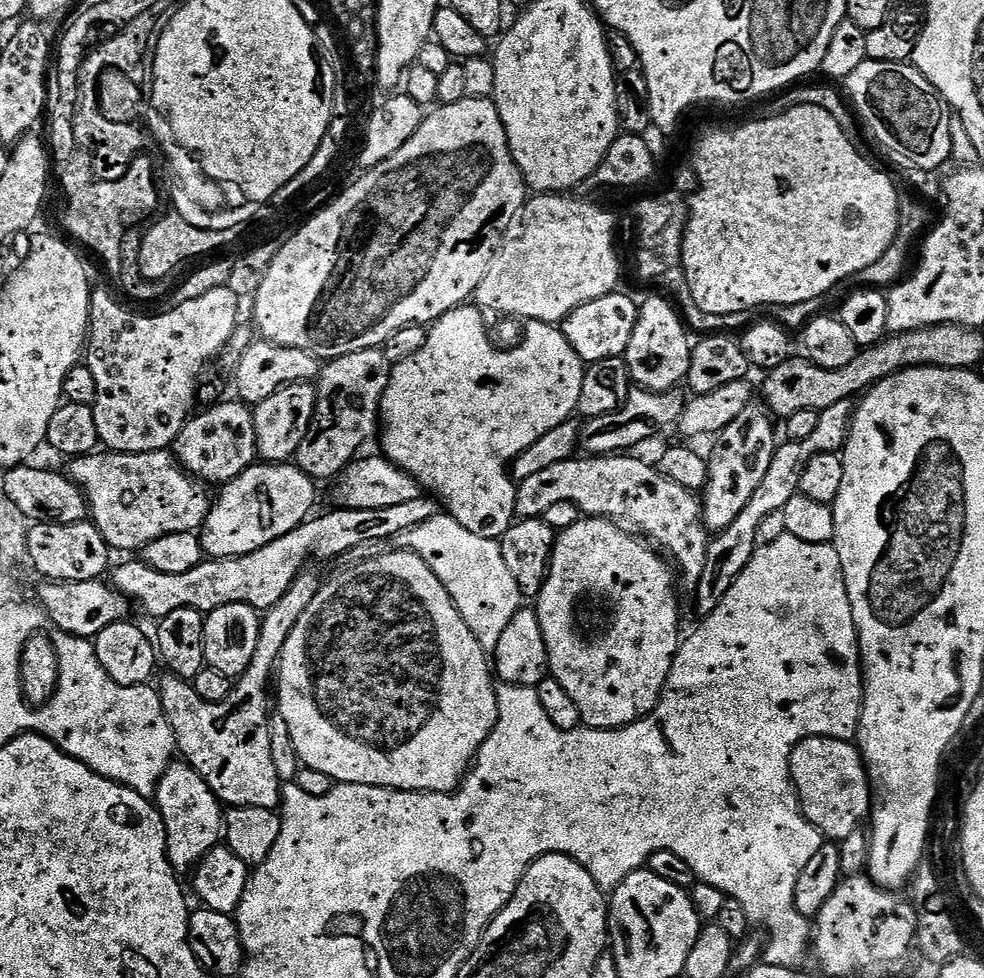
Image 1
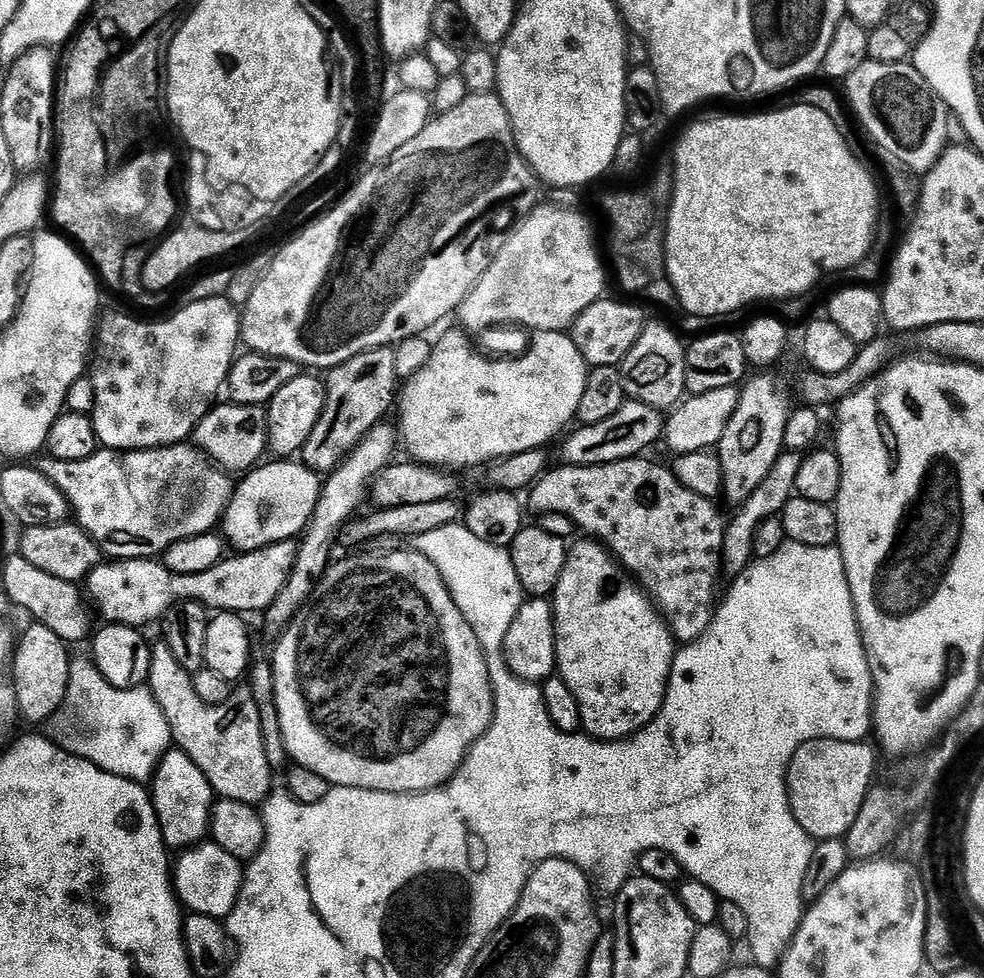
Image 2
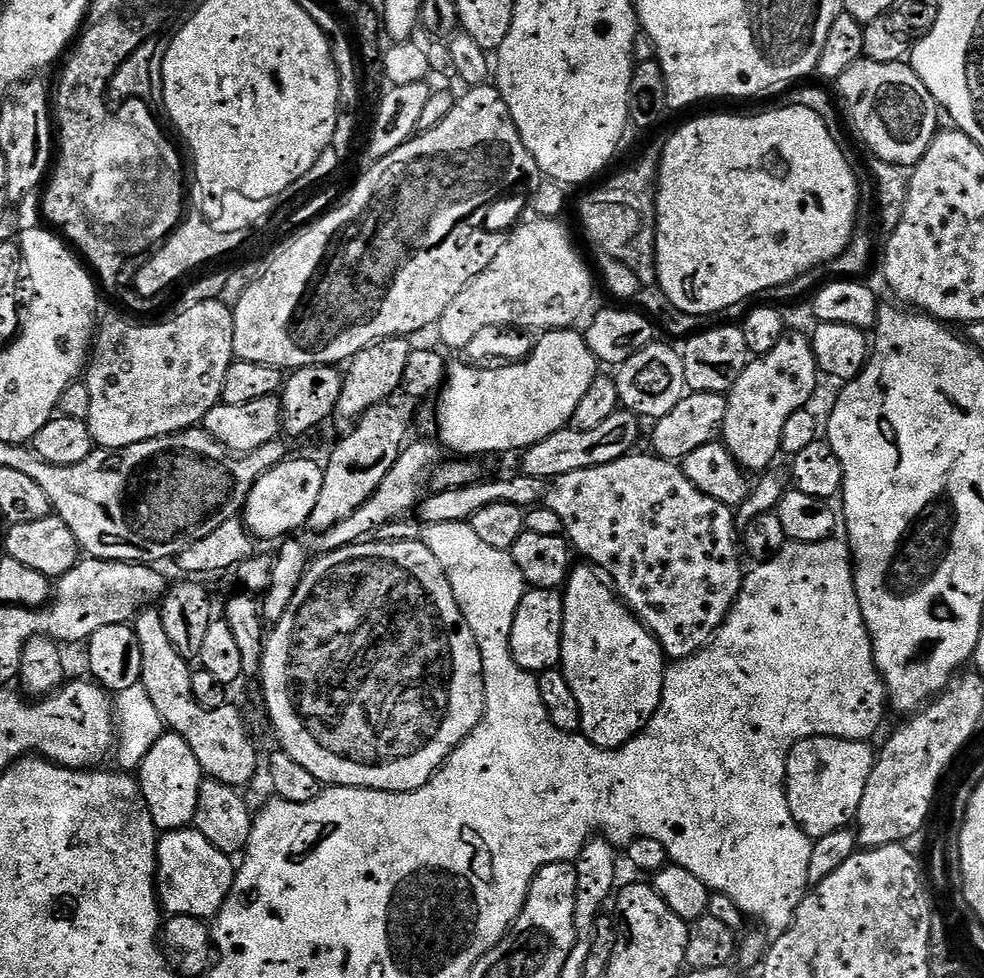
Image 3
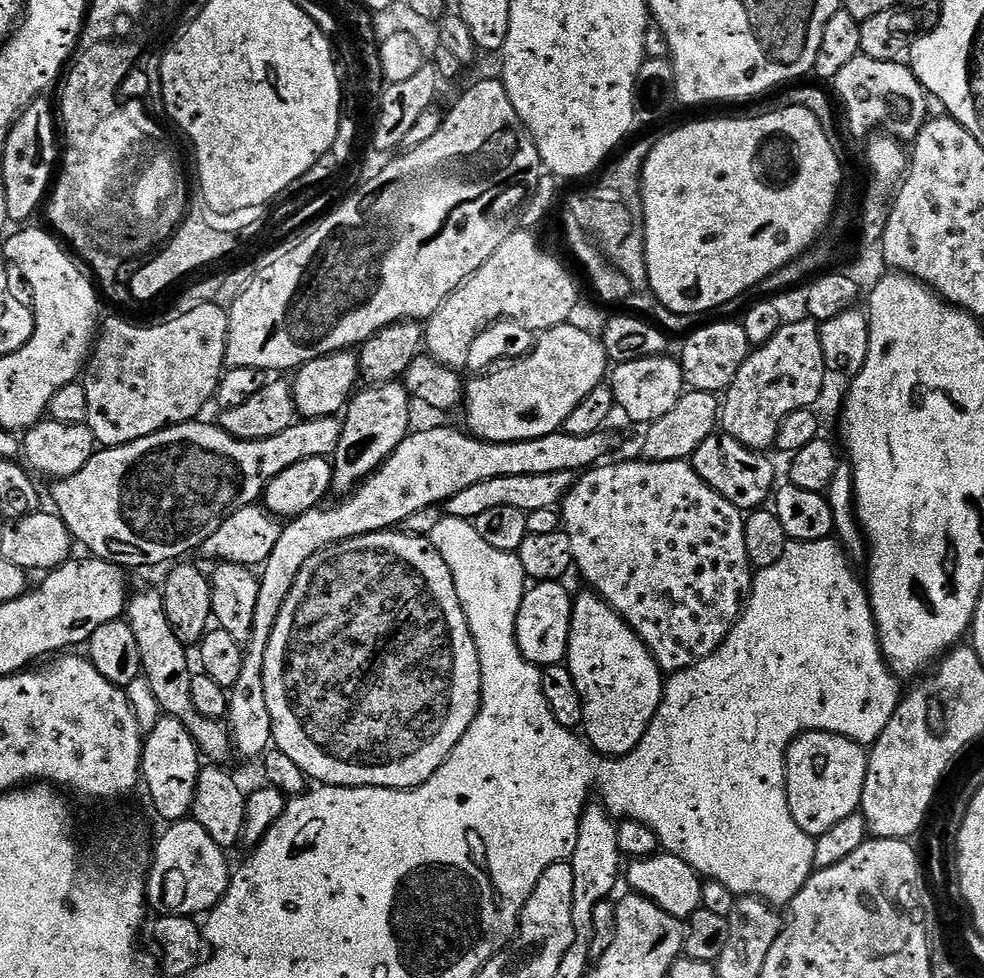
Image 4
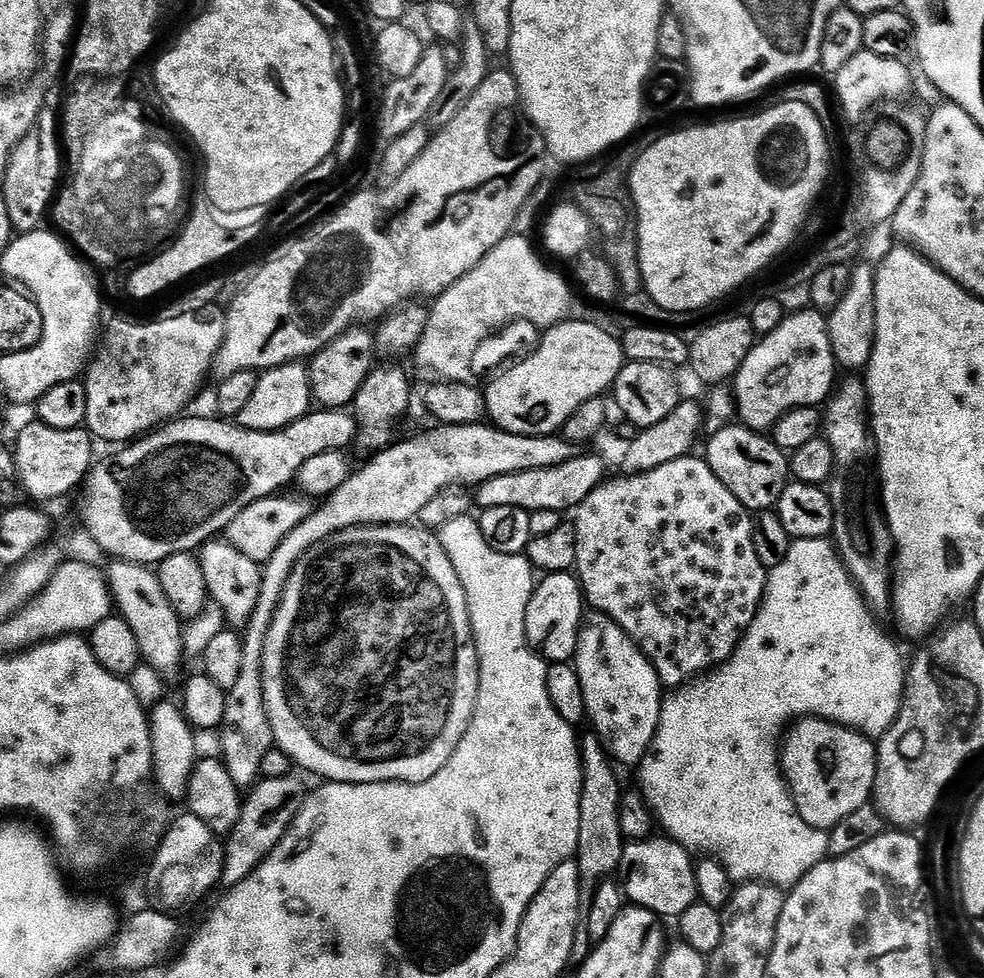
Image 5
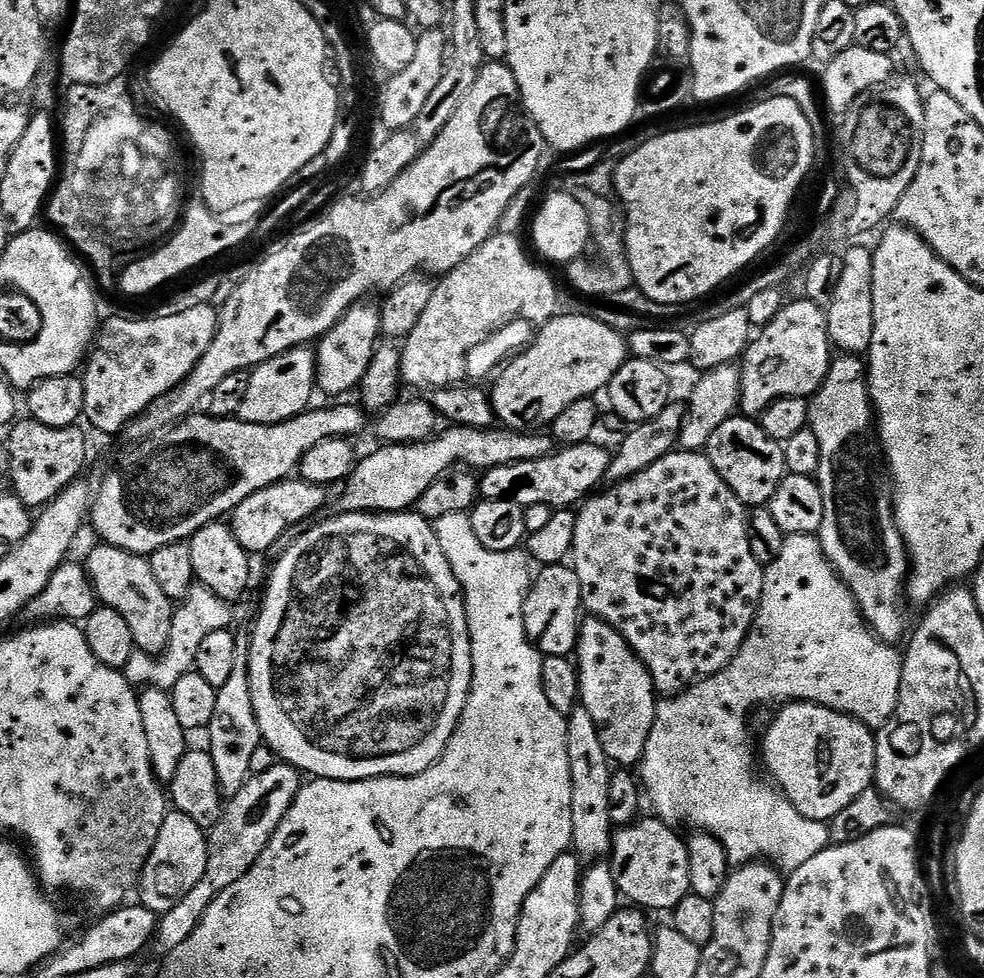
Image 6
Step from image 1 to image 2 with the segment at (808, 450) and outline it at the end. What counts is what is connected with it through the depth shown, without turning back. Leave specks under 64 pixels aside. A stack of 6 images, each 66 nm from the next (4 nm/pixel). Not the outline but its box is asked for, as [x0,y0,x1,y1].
[720,450,802,578]

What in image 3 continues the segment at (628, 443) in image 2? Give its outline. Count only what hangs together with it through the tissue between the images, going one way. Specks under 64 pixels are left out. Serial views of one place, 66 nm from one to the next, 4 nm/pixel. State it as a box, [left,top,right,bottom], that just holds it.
[523,410,641,482]

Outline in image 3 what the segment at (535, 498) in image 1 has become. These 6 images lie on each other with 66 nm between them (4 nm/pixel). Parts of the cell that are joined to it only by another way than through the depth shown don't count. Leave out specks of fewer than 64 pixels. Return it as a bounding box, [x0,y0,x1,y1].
[546,454,746,662]

